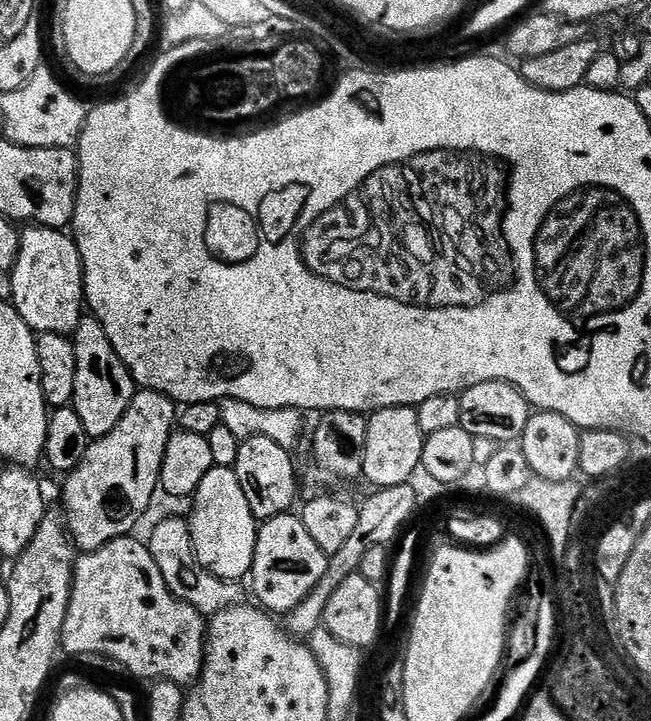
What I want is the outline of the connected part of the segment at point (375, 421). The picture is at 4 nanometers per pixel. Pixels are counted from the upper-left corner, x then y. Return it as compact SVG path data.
M388 407L369 415L366 438L366 458L363 459L363 479L369 481L375 489L409 483L412 474L420 468L422 450L424 449L424 435L418 423L415 407Z

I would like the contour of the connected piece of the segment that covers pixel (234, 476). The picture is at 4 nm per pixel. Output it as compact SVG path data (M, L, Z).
M213 466L206 474L206 478L202 478L195 496L191 497L190 504L192 504L192 516L187 517L187 522L198 562L206 570L210 570L210 574L214 574L218 578L229 582L243 581L243 576L245 579L252 571L258 521L255 514L250 510L250 505L246 503L246 493L238 482L238 474L235 468Z

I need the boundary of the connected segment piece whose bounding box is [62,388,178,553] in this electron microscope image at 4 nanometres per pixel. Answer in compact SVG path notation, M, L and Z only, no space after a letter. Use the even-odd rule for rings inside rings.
M145 388L137 391L126 414L122 414L122 422L118 422L118 426L114 426L110 434L97 436L89 443L86 458L82 458L82 462L78 462L78 466L67 473L65 480L68 481L64 484L64 508L62 507L69 537L81 553L96 552L103 544L129 535L133 531L131 528L143 518L144 511L152 504L152 499L158 496L166 442L170 442L177 424L178 408L172 399Z

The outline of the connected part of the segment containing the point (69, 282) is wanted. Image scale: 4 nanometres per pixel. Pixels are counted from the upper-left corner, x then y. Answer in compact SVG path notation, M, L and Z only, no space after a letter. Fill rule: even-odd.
M39 226L25 227L20 233L18 262L13 266L11 274L14 282L14 294L10 302L16 307L18 314L22 314L26 326L30 326L32 331L37 334L45 332L46 334L71 336L75 332L80 317L86 312L84 267L82 258L78 254L78 246L67 231Z

